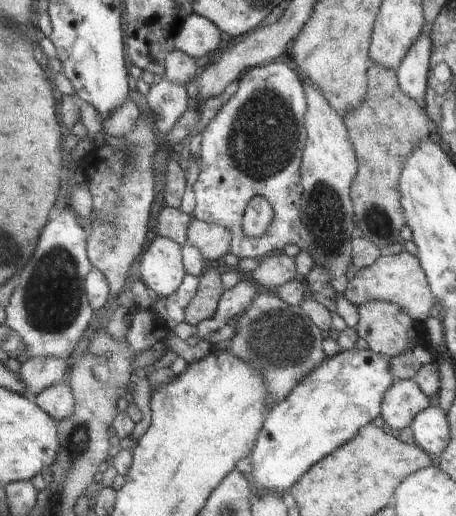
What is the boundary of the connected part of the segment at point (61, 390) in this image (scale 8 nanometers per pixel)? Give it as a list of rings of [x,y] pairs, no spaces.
[[[65,381],[44,389],[38,395],[35,395],[33,400],[58,423],[71,417],[72,413],[75,412],[74,395],[70,394],[70,389],[68,382]]]

